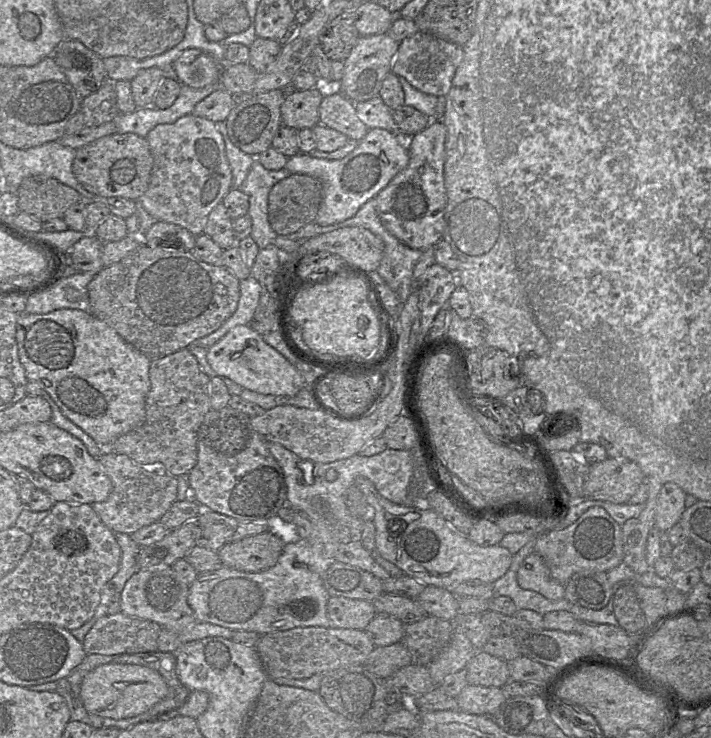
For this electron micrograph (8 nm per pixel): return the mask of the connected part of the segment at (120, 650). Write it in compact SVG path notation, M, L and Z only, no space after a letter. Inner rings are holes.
M121 611L108 614L95 622L86 634L86 654L119 655L157 650L161 626L151 620L128 616Z

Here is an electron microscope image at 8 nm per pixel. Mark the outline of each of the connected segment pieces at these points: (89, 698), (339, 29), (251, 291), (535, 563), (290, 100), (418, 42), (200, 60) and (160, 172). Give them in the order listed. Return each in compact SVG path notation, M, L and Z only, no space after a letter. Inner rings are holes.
M107 663L84 677L80 697L87 712L101 717L124 719L144 713L168 693L164 678L156 670L131 664Z
M346 11L330 20L323 28L319 45L332 61L345 61L360 34L355 26L355 11Z
M252 276L240 280L239 286L240 299L234 314L219 329L203 338L195 340L190 346L210 348L234 327L249 325L258 307L260 297L264 292L264 287Z
M535 552L528 555L520 565L517 582L521 588L535 591L549 600L564 598L564 585L552 577L542 557Z
M325 84L309 90L287 92L281 106L282 124L297 130L312 129L319 123L319 107L325 96Z
M418 31L399 43L391 72L397 77L404 77L415 89L425 94L436 97L446 96L463 56L461 45Z
M196 48L185 49L173 63L178 81L193 88L219 83L221 65Z
M192 113L174 123L155 126L145 138L153 156L153 170L149 188L137 201L141 201L157 221L179 225L195 236L203 234L210 212L232 189L232 172L225 153L225 143L216 124Z

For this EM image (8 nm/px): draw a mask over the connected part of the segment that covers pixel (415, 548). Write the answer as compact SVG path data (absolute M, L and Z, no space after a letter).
M358 477L355 485L371 507L370 519L375 525L378 553L410 576L427 586L451 590L456 585L479 580L493 584L508 571L513 554L499 545L479 546L468 535L462 535L449 522L426 505L395 504L381 496L366 477Z

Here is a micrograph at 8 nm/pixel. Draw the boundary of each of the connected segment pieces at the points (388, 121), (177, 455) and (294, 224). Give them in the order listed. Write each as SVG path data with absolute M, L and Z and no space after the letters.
M380 96L354 103L358 117L368 127L368 129L385 129L388 132L397 135L403 140L403 142L409 141L410 147L412 136L403 134L400 131L393 118L393 110L385 105Z
M187 348L181 349L163 358L152 360L149 371L150 390L146 397L144 422L120 436L111 450L127 455L142 465L163 465L168 474L178 477L187 476L198 460L198 431L210 406L210 380L202 371L196 357Z
M292 173L277 182L268 197L268 219L277 235L294 233L305 225L315 222L323 199L323 187L315 177Z

